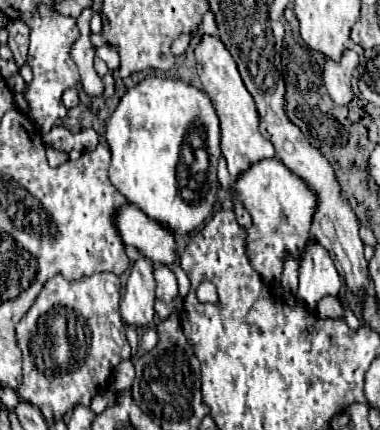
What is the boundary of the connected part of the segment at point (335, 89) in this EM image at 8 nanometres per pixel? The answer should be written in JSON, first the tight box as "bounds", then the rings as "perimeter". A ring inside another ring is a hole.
{"bounds":[323,50,359,104],"perimeter":[[[345,50],[341,60],[335,62],[331,58],[325,58],[325,68],[323,68],[323,80],[327,86],[329,96],[333,98],[335,104],[349,104],[353,98],[351,90],[351,78],[353,72],[359,64],[359,56],[355,50]]]}

